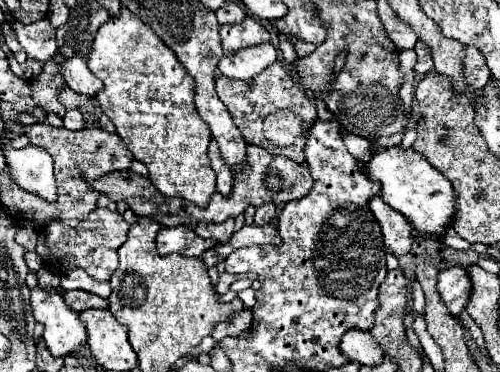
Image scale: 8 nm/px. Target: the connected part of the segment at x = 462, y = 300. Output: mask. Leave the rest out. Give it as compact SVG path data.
M451 267L439 273L437 289L449 311L457 317L469 303L473 283L469 283L469 273L465 267Z

